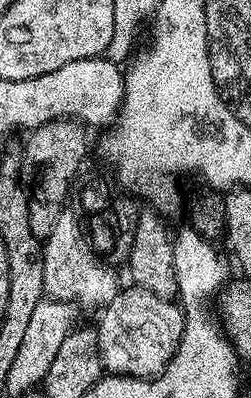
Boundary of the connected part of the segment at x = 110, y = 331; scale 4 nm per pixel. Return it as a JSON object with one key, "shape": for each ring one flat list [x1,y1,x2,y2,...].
{"shape":[[129,288,119,291,101,310,102,322,97,322,96,328,102,364,110,375,157,377,173,360,182,342,186,319,183,310,173,300,152,295,152,291]]}

